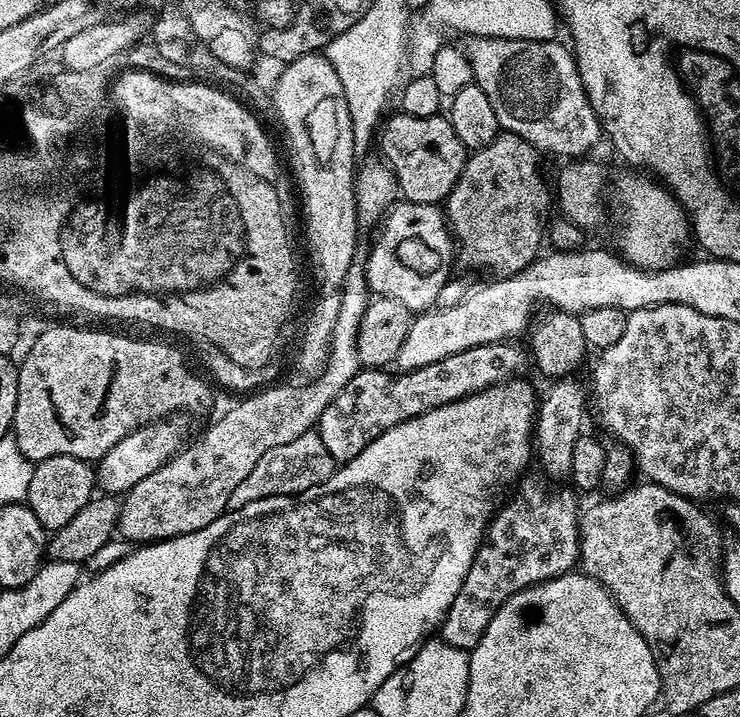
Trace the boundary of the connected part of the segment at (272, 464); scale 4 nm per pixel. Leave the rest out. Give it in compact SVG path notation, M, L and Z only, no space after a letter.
M316 430L307 432L294 438L294 442L286 442L282 446L274 446L274 450L266 450L266 454L262 454L262 458L258 458L258 466L254 466L254 470L250 470L250 474L246 474L244 481L235 488L234 494L230 494L229 509L241 508L250 502L258 502L262 498L271 496L299 496L311 493L316 490L311 490L311 488L316 488L319 484L320 487L327 485L337 467L337 462L332 459L319 433Z

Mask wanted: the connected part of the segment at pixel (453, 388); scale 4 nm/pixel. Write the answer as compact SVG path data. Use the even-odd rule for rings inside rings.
M516 342L479 344L470 350L462 350L462 354L450 354L430 366L417 368L415 371L416 384L424 384L424 388L432 384L432 396L424 396L424 400L420 400L420 408L427 412L430 408L461 400L463 396L472 396L492 384L519 377L523 373L520 371L530 364L530 356L525 349L524 353L518 345L519 343Z

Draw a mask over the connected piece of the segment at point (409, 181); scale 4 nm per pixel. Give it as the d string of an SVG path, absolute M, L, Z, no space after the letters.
M397 114L386 120L382 124L384 133L380 136L380 148L399 191L404 191L403 199L413 200L415 204L435 205L447 201L466 159L464 143L454 134L451 122L440 114L426 118Z

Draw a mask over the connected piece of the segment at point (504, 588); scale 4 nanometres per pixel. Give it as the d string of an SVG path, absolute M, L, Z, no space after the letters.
M532 475L523 477L522 483L511 493L512 501L510 496L493 515L474 562L450 610L444 615L438 636L450 646L471 650L482 638L486 626L490 626L490 618L494 618L496 611L512 595L524 588L533 588L544 580L564 576L577 567L582 519L577 493L571 487L547 488Z

